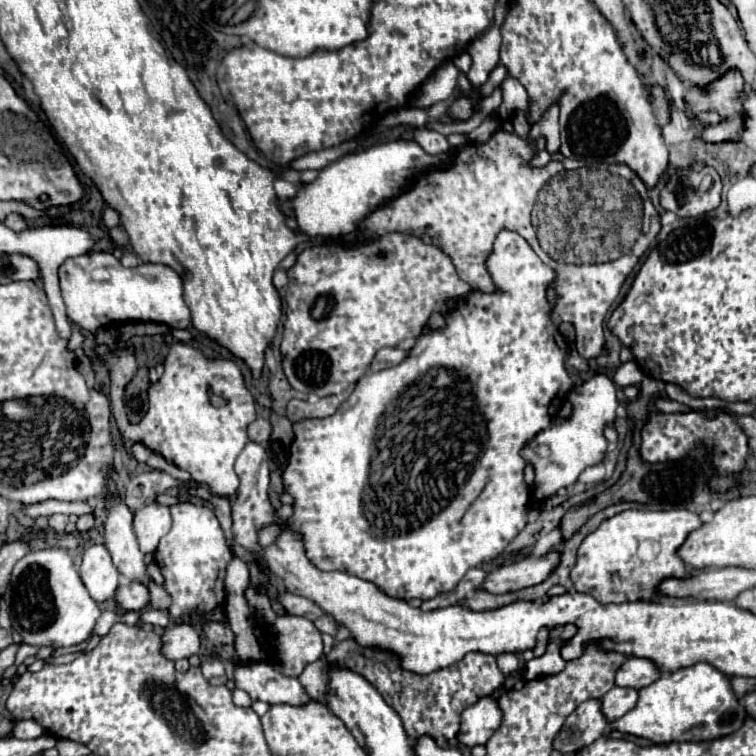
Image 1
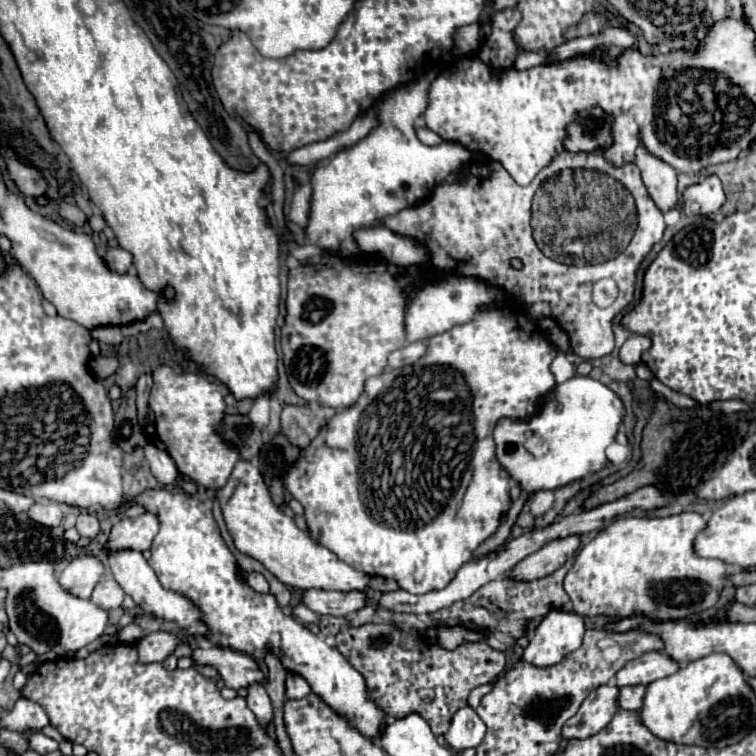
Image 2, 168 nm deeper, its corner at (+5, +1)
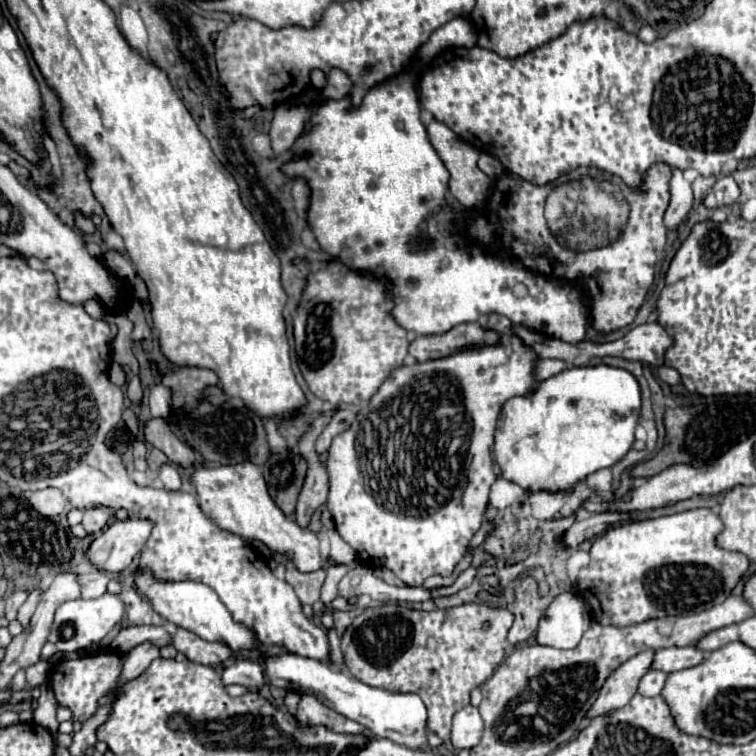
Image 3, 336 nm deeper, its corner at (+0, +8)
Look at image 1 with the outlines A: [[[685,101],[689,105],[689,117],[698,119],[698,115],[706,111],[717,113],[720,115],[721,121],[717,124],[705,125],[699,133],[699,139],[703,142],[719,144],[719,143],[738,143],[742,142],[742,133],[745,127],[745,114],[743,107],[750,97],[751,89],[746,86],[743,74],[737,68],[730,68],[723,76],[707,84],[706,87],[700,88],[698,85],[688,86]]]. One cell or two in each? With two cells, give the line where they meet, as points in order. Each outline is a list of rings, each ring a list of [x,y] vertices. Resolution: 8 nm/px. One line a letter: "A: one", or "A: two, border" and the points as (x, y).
A: one

